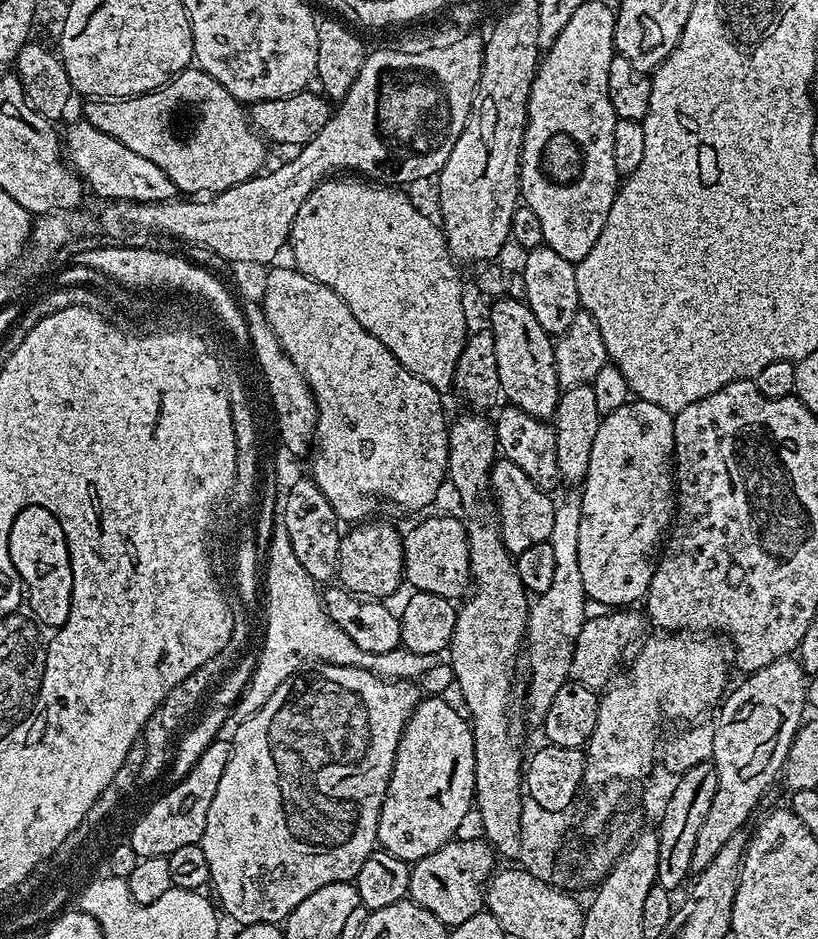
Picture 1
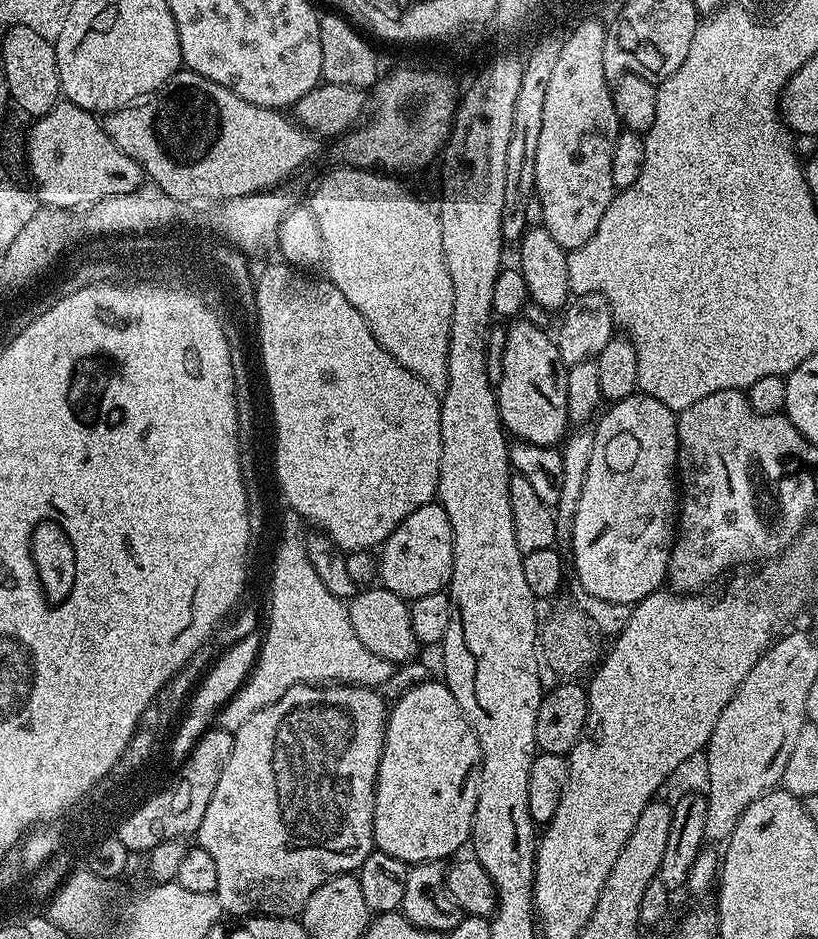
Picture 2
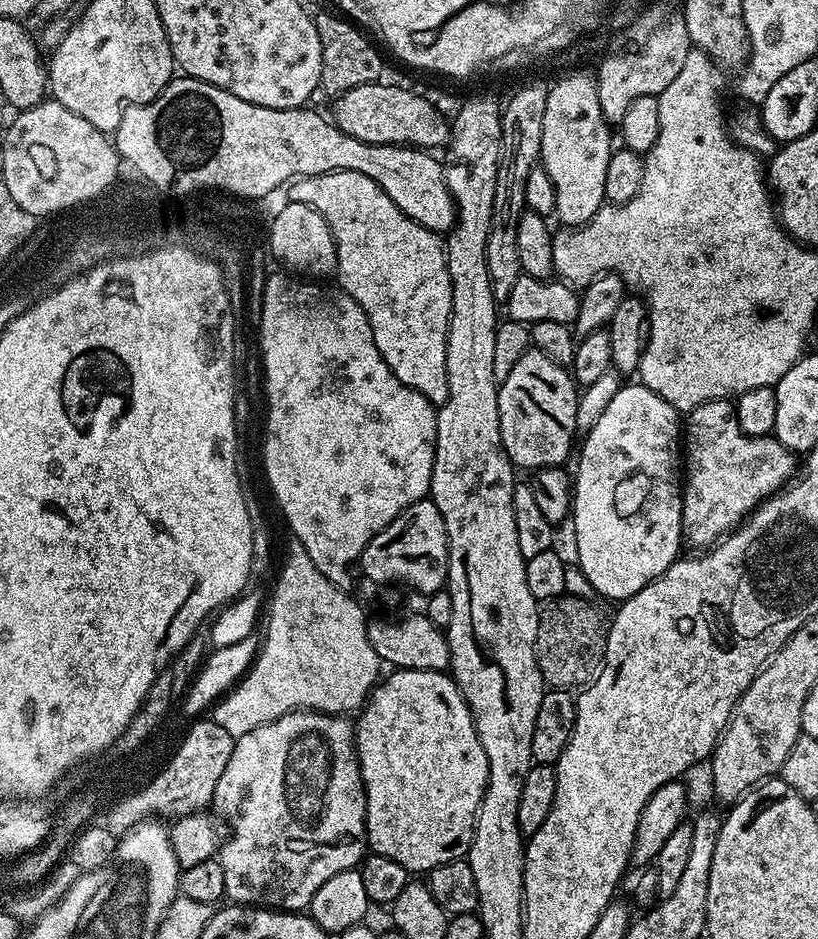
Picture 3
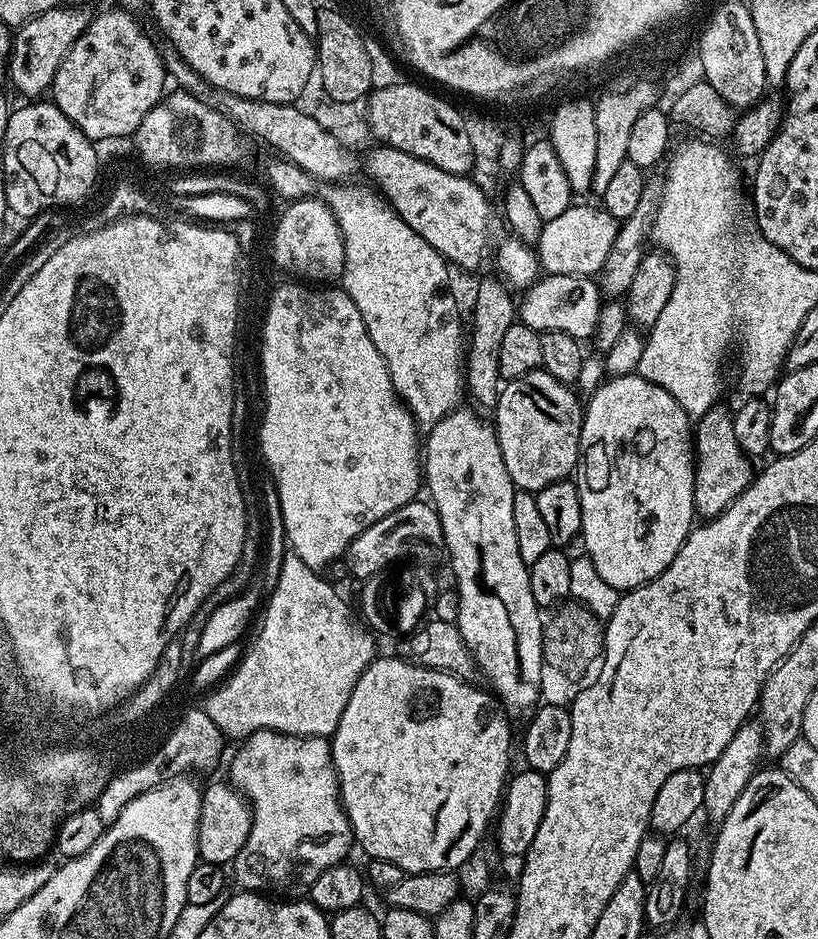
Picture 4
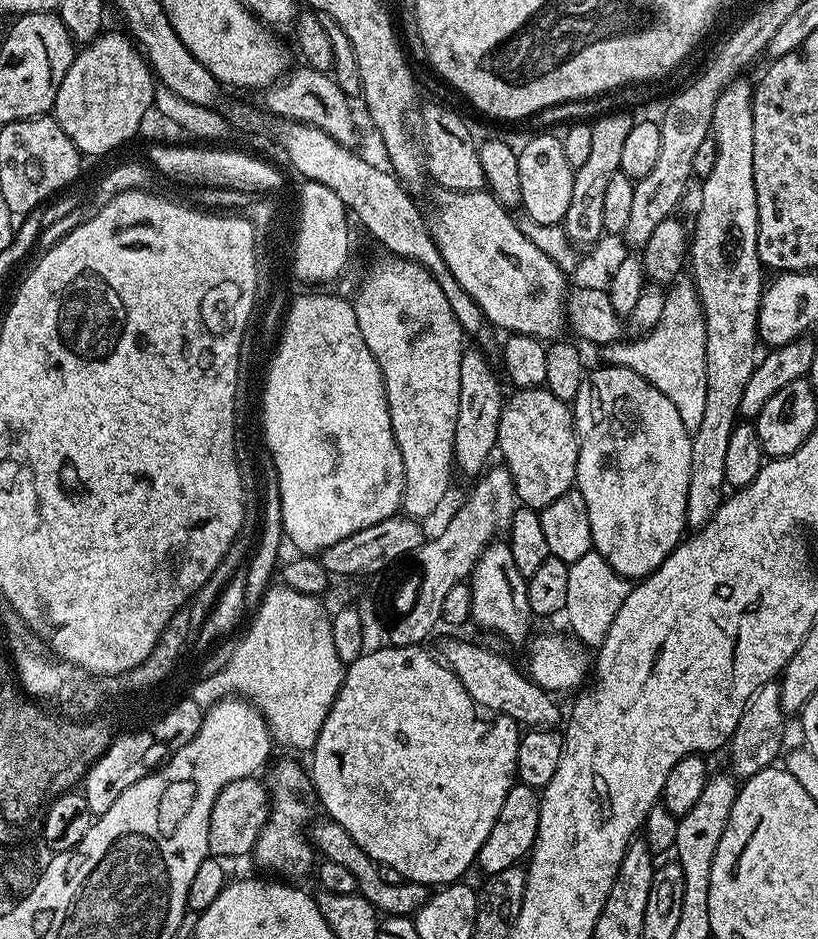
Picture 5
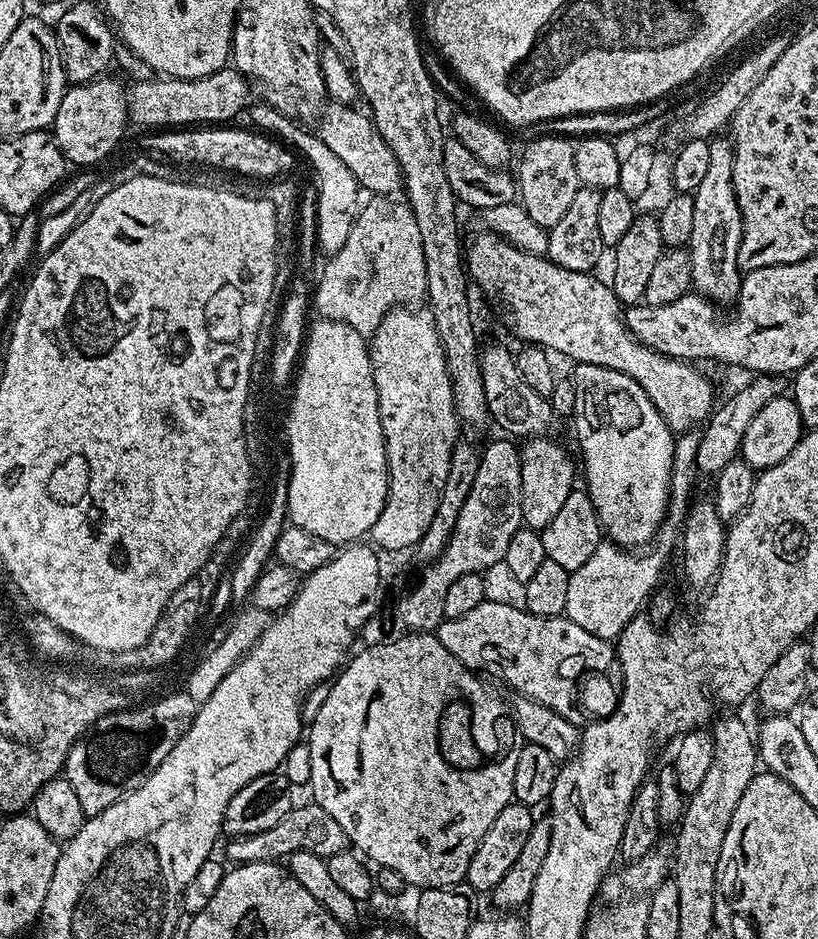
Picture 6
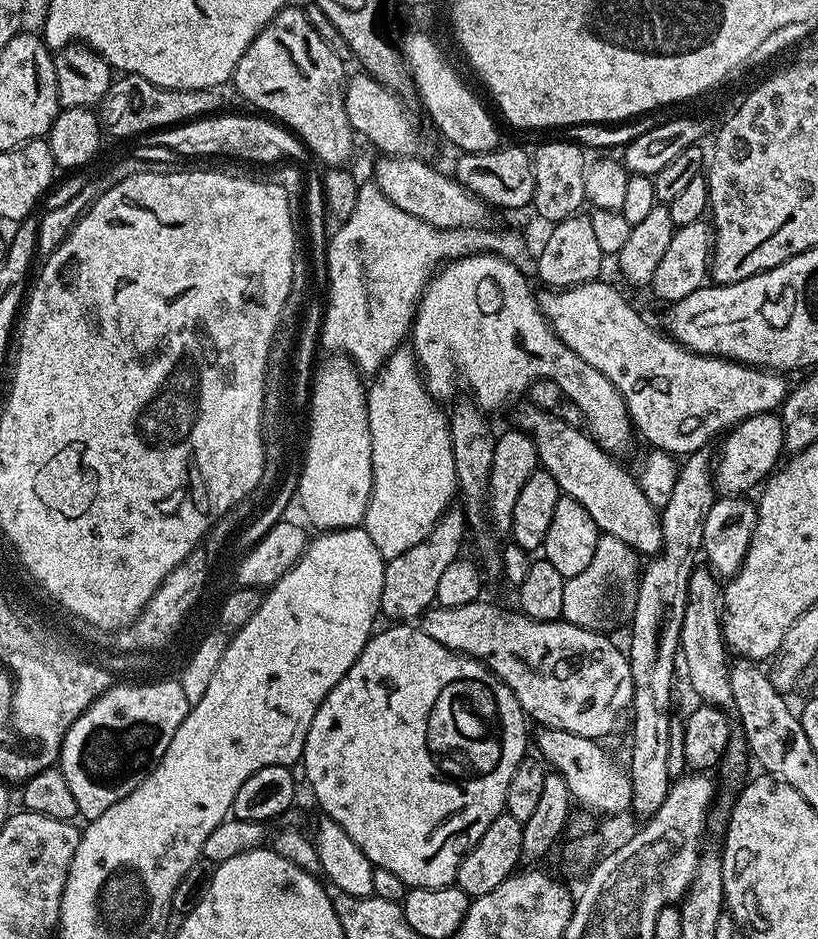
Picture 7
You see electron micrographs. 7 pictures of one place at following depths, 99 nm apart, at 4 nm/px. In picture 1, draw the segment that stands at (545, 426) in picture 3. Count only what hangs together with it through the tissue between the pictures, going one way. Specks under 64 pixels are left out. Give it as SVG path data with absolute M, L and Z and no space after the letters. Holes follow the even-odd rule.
M496 298L491 304L488 324L494 338L498 382L503 399L511 407L526 410L526 414L539 420L547 421L555 417L562 389L556 373L553 337L538 326L538 318L534 318L524 300Z

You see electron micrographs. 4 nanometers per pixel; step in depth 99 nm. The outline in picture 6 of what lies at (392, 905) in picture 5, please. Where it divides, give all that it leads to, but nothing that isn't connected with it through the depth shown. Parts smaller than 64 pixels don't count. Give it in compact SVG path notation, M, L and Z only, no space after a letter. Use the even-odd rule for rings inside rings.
M297 803L289 812L282 814L282 819L269 830L229 839L226 846L226 856L230 860L228 862L235 865L260 861L277 863L298 850L310 850L310 854L318 854L325 858L345 851L349 847L346 830L342 830L342 826L338 826L338 821L331 814L326 814L326 810L322 810L320 804L307 803Z

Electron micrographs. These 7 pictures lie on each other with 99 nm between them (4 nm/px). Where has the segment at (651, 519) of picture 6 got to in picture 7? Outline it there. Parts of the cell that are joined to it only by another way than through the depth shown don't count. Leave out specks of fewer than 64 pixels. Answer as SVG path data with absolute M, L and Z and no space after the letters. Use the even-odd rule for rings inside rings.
M477 252L475 256L461 256L458 260L445 263L429 279L416 306L410 329L410 348L416 354L424 387L431 396L443 398L452 392L456 380L456 368L472 387L471 395L485 413L493 414L504 408L516 395L521 395L536 380L558 382L561 393L574 401L584 415L584 424L592 439L605 451L618 454L634 437L634 425L628 416L628 407L618 390L590 362L582 362L562 338L548 325L548 319L540 313L537 293L532 293L528 280L517 265L494 256L490 252Z

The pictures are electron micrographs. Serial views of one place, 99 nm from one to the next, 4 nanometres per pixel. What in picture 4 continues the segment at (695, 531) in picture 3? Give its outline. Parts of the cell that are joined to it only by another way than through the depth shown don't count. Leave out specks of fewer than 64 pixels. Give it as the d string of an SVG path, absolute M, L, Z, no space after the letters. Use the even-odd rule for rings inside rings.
M713 406L695 421L694 463L694 506L696 516L700 518L711 518L724 511L747 490L754 479L753 461L738 446L738 440L734 438L732 417L727 411L724 413L720 406Z

